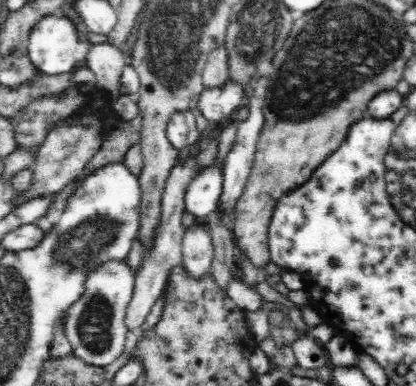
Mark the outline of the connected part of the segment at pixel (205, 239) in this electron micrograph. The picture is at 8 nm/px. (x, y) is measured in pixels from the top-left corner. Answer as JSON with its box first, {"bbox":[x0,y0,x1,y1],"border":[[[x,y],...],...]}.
{"bbox":[181,224,214,279],"border":[[[196,224],[186,227],[182,236],[181,266],[190,278],[201,279],[210,274],[214,248],[209,231]]]}

